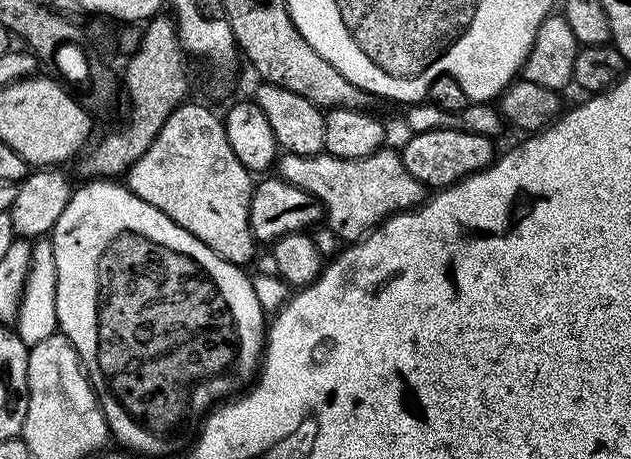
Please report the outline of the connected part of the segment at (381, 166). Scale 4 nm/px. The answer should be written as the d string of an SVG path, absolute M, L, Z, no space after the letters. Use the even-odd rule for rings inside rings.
M384 148L361 160L345 160L326 152L313 156L284 153L278 159L277 174L313 195L323 205L325 224L347 244L358 242L392 214L414 210L425 198L425 187L409 176L398 149Z

